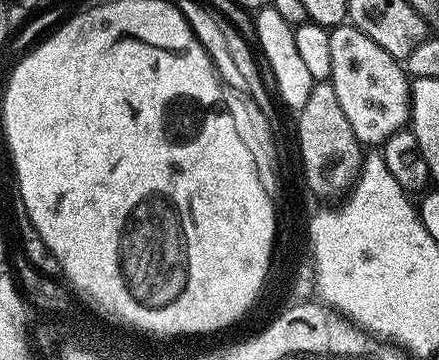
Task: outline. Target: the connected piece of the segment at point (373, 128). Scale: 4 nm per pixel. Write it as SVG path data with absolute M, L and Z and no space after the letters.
M350 24L334 27L330 31L329 65L331 68L330 83L337 96L337 104L341 104L341 112L349 120L356 138L360 143L382 143L391 135L398 135L403 126L409 122L409 78L404 67L396 59L384 52L373 40Z

